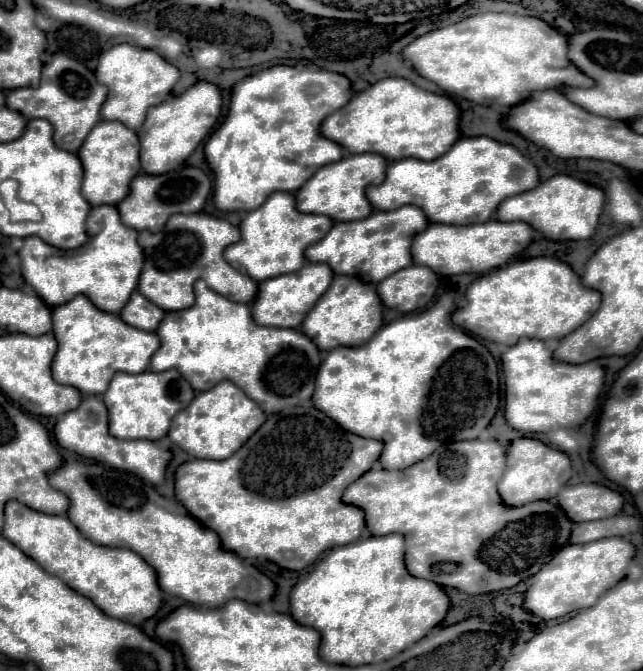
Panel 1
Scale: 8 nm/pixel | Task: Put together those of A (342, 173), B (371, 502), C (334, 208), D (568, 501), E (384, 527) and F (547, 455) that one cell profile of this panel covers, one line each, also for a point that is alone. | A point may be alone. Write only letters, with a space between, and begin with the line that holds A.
A C
B E
D
F

